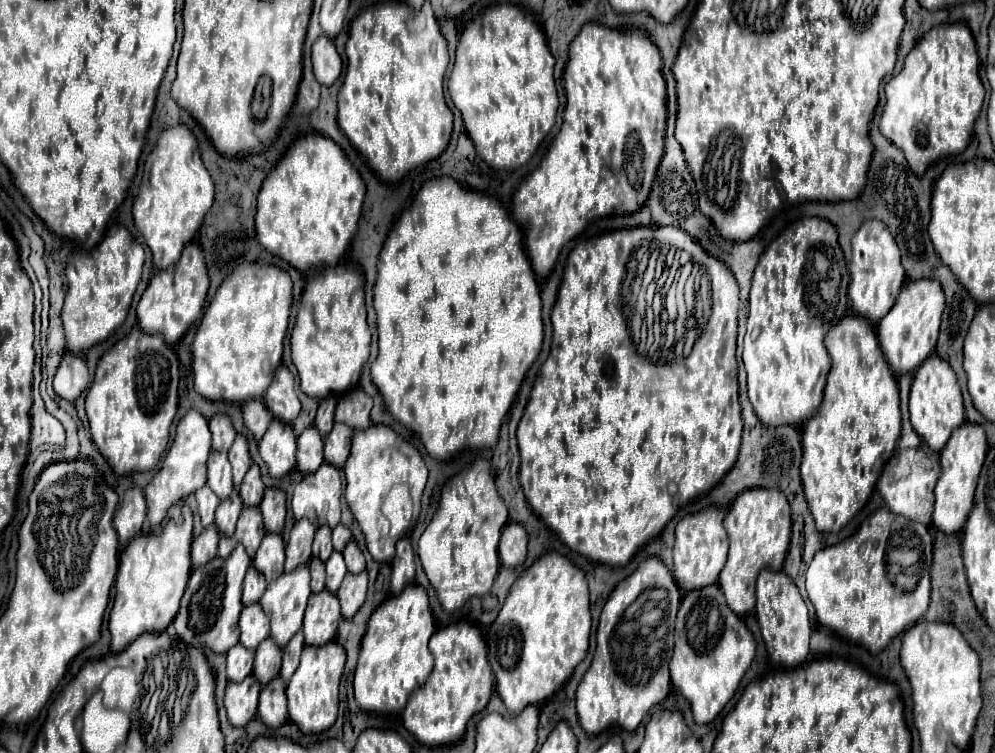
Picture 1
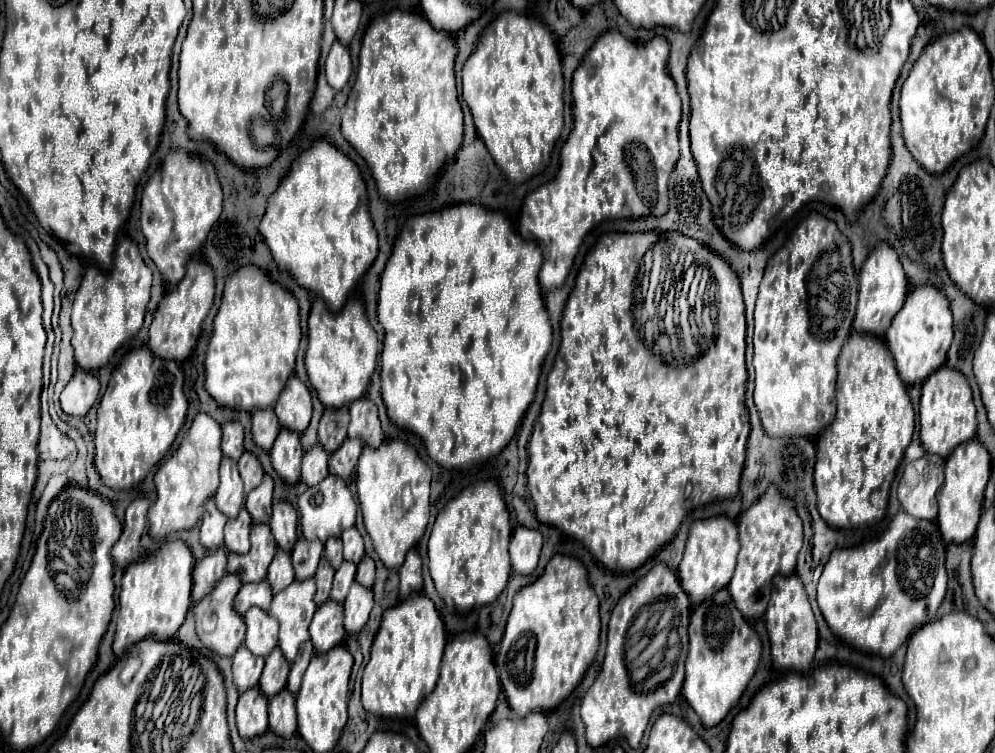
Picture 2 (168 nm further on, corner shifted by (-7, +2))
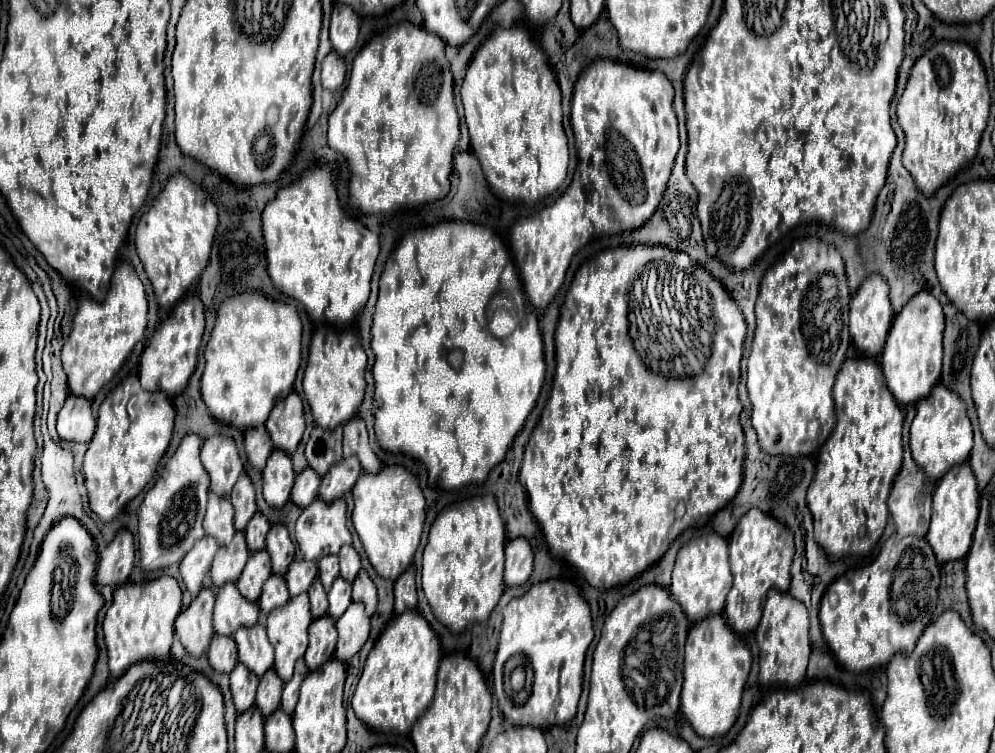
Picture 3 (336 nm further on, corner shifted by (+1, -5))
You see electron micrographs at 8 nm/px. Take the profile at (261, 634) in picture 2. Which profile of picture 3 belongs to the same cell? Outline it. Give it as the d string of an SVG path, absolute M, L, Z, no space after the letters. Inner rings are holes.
M264 621L254 627L240 627L234 633L234 641L238 645L238 659L258 677L274 665L274 647L268 641Z

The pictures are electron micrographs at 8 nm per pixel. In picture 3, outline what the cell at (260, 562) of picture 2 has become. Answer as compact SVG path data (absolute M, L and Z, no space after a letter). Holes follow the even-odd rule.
M266 549L262 551L252 551L248 557L248 563L244 567L244 571L240 573L240 577L236 579L236 587L238 591L248 599L248 601L258 601L260 591L262 591L262 583L268 579L268 575L272 573L270 567L270 555Z

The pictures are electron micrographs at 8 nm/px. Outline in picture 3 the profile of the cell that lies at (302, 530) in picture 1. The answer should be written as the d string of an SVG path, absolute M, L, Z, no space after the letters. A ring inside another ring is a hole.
M306 559L292 561L288 571L286 571L286 575L284 575L290 595L294 597L298 593L308 591L310 583L316 579L316 575L318 575L318 567L316 567L314 561L306 561Z

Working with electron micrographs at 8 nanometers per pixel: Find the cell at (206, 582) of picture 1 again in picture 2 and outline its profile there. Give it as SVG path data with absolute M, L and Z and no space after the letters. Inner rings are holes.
M226 574L218 584L216 588L212 590L210 596L206 596L200 604L196 604L192 608L194 616L196 616L196 632L202 640L202 644L212 650L214 654L218 656L234 656L234 652L242 646L244 642L244 630L246 630L246 624L244 620L236 614L232 602L234 602L234 596L240 588L242 580L238 574Z

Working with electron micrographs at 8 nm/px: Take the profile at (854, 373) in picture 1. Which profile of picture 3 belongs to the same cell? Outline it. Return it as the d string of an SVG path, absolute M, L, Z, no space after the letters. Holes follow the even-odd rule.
M870 357L846 359L836 375L832 393L834 393L836 427L820 447L814 481L808 487L808 507L814 515L814 533L816 533L818 545L826 551L828 557L838 559L850 553L854 555L870 553L870 549L884 533L884 527L888 521L886 499L894 483L894 477L902 467L904 413L896 403L896 399L892 399L892 393L884 383L880 365Z

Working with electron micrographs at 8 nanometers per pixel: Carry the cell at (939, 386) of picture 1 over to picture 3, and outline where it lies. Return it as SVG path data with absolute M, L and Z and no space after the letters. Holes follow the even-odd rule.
M938 383L928 397L916 403L916 417L910 425L910 449L918 467L922 467L932 481L938 481L948 467L968 461L972 449L972 423L966 413L966 403L956 391Z

